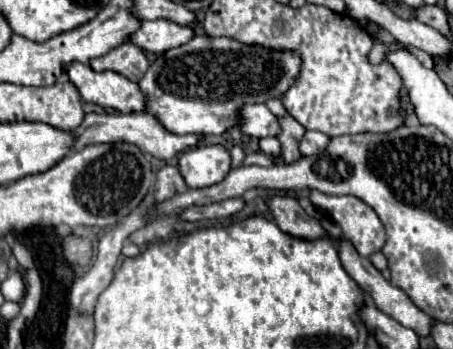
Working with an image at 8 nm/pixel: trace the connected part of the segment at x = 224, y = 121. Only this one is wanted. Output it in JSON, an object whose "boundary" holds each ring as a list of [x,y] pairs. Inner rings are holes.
{"boundary":[[[194,36],[190,42],[166,50],[158,56],[144,78],[138,82],[146,100],[146,112],[150,112],[168,132],[172,134],[224,134],[232,126],[236,126],[236,106],[266,102],[268,98],[276,98],[288,90],[288,82],[300,74],[300,58],[292,52],[274,52],[264,50],[262,46],[244,46],[232,38],[208,38]]]}

